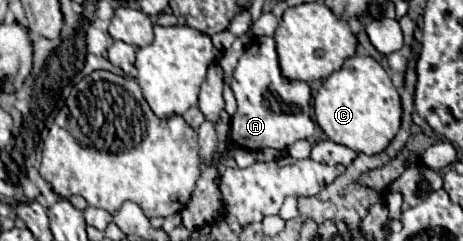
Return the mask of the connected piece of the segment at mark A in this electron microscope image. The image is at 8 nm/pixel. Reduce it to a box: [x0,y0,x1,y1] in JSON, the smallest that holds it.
[230,37,316,151]

